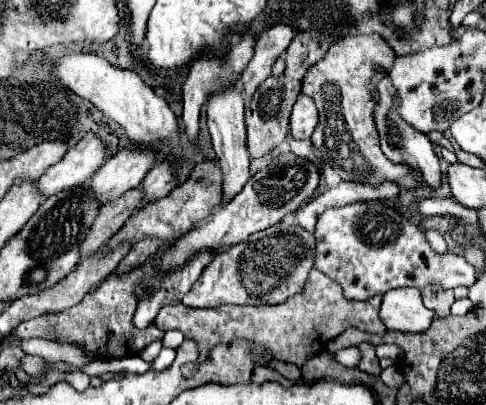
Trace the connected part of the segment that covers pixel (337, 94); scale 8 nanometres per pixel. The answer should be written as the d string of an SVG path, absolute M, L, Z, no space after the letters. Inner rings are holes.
M381 34L347 36L337 40L327 56L313 64L303 78L303 94L311 96L319 108L319 124L311 136L313 146L321 152L323 162L329 164L343 180L379 184L393 180L401 186L415 188L417 180L405 164L393 164L379 148L379 134L375 132L375 80L379 68L389 72L395 52Z

